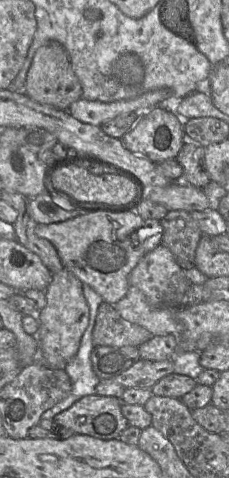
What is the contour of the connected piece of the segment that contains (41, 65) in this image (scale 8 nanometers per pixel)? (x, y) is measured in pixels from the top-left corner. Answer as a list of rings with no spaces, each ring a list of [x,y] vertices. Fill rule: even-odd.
[[[49,41],[37,49],[27,74],[24,92],[36,102],[61,110],[68,110],[72,103],[82,98],[82,86],[66,49],[60,43]]]

